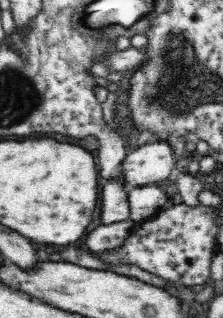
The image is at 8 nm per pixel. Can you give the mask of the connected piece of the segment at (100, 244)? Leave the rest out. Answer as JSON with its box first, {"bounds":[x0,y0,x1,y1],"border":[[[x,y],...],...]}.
{"bounds":[83,219,135,254],"border":[[[129,219],[108,225],[100,224],[86,233],[87,238],[83,244],[92,254],[117,249],[123,245],[134,225],[135,222],[129,221]]]}

